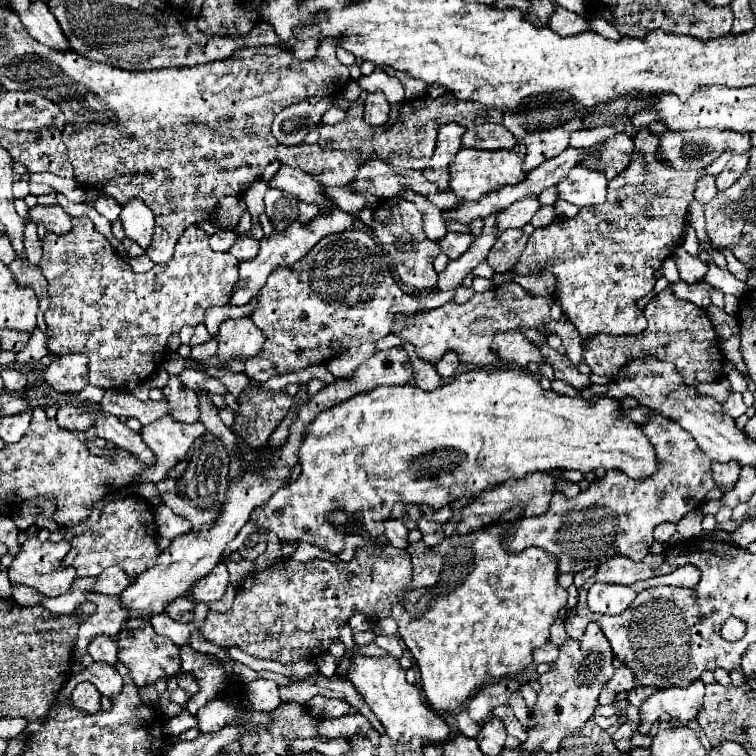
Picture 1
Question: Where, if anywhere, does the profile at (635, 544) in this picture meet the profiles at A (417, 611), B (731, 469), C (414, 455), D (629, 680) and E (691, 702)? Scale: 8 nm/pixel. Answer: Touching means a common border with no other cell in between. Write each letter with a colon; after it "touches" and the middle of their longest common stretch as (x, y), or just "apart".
A: touches (530, 546)
B: touches (712, 476)
C: touches (656, 457)
D: apart
E: apart

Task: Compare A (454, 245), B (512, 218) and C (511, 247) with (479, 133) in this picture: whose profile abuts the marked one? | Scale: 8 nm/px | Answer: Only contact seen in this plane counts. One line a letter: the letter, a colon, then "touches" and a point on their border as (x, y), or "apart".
A: apart
B: apart
C: apart

